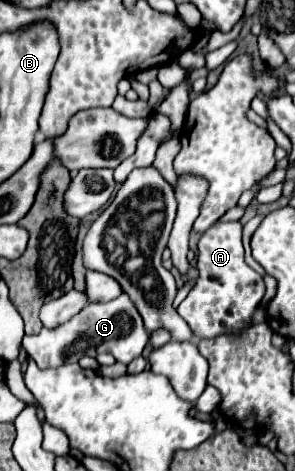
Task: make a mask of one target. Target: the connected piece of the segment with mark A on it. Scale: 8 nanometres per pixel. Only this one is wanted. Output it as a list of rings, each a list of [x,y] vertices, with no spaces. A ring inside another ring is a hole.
[[[216,222],[198,242],[198,280],[190,294],[180,302],[178,314],[194,332],[194,342],[218,338],[222,334],[236,336],[252,326],[252,316],[264,298],[264,282],[244,262],[242,248],[242,224],[240,222]]]

